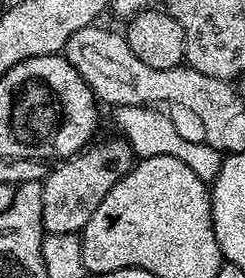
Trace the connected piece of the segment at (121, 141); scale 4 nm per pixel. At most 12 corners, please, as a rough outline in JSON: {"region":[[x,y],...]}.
{"region":[[123,136],[44,179],[47,233],[77,233],[132,169]]}

